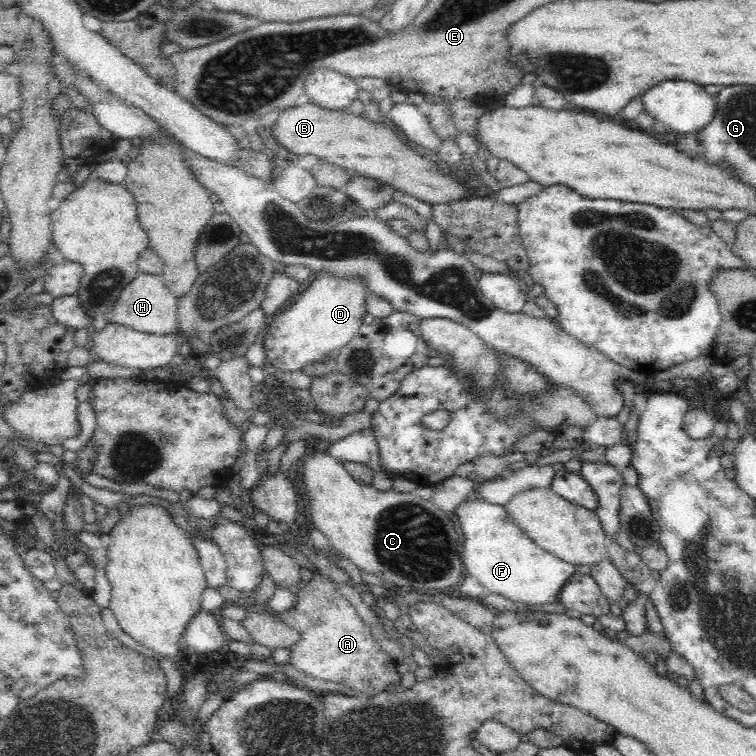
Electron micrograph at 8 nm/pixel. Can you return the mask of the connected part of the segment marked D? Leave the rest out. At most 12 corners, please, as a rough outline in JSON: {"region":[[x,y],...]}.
{"region":[[318,273],[271,318],[282,373],[330,362],[362,326],[365,284]]}

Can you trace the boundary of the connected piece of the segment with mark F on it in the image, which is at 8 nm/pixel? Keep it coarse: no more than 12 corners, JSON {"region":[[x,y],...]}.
{"region":[[504,505],[452,514],[466,574],[528,604],[554,602],[574,564],[542,550]]}

